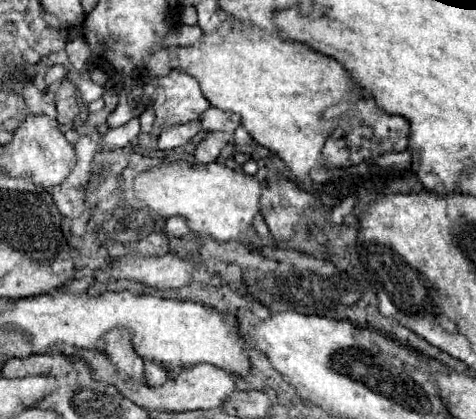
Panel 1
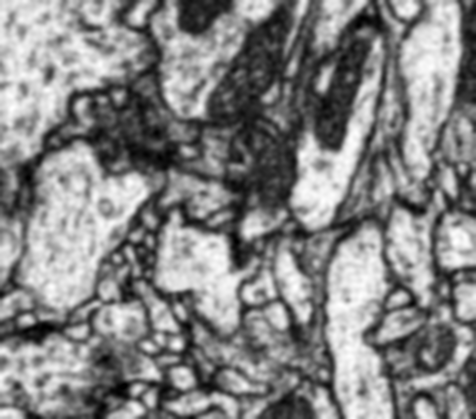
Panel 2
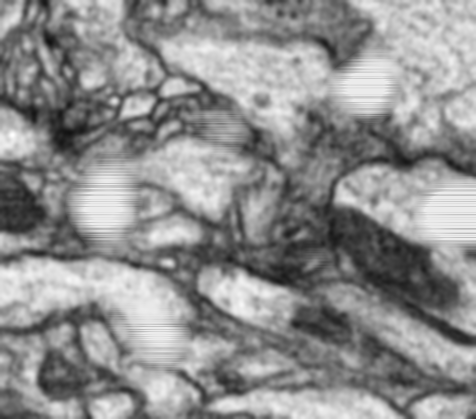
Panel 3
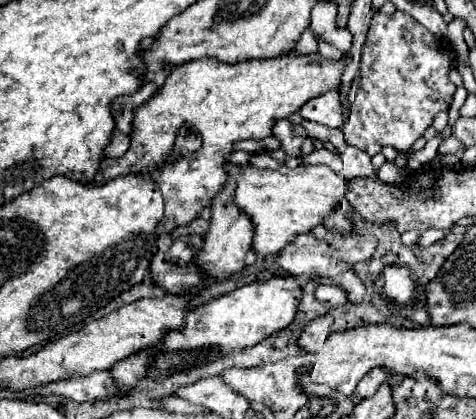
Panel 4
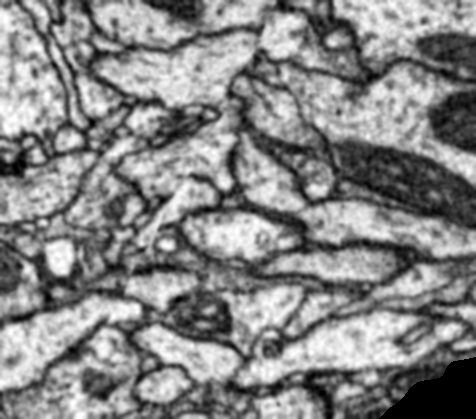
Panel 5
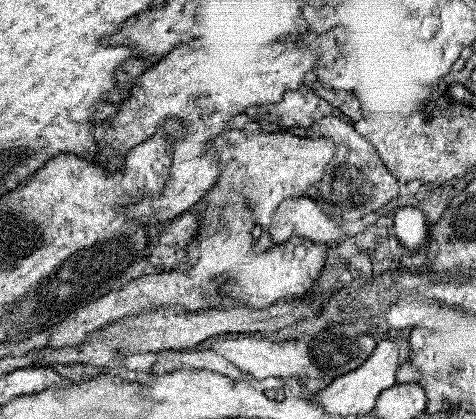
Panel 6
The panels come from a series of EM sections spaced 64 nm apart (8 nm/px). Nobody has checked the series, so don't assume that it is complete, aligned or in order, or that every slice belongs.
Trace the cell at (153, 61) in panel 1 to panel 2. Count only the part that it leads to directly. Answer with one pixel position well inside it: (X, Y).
(82, 329)

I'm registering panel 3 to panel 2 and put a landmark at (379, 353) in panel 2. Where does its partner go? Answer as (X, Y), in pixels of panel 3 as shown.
(67, 316)

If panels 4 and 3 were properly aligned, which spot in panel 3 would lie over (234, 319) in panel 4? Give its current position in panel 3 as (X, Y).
(248, 294)

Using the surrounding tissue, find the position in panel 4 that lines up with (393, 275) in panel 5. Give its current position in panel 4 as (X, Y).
(125, 379)

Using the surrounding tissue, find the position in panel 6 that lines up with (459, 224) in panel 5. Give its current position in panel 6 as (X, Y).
(61, 320)

